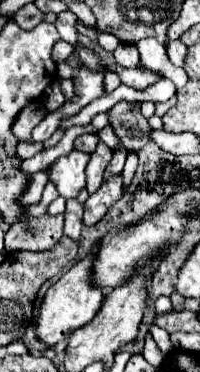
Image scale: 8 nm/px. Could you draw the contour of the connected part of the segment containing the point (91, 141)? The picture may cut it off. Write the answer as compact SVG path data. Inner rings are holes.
M80 135L74 141L74 149L84 151L84 153L94 153L96 145L98 145L98 135Z

